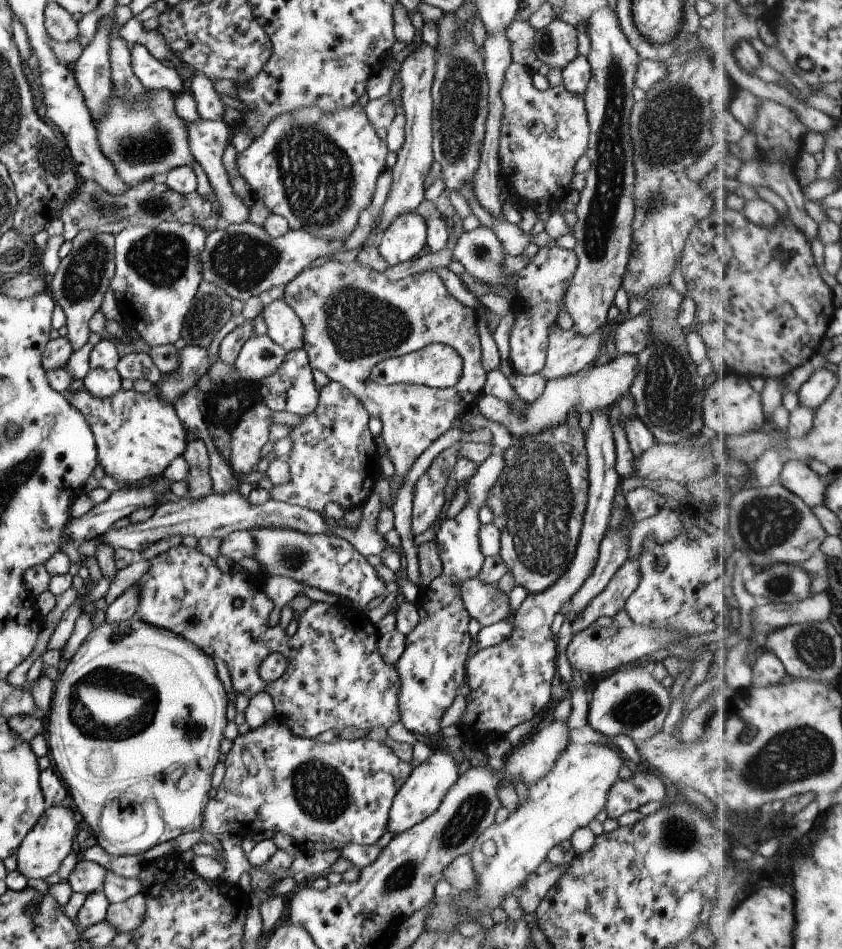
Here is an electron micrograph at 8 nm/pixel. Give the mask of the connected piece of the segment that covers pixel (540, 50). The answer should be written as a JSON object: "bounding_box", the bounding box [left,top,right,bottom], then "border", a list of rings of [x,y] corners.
{"bounding_box":[533,18,578,69],"border":[[[555,18],[547,26],[535,30],[533,52],[547,67],[563,69],[578,56],[575,30]]]}

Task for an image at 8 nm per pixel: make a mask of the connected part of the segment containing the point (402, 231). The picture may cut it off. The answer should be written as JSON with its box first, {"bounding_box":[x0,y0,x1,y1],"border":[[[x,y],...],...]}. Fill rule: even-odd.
{"bounding_box":[377,212,426,267],"border":[[[415,212],[401,214],[378,234],[377,252],[389,267],[407,262],[423,250],[426,244],[424,220]]]}

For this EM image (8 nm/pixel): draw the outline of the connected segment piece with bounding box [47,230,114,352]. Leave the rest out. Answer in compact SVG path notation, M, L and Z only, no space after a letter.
M81 230L71 241L69 254L60 260L55 274L47 279L47 293L54 305L59 306L65 315L67 340L71 350L79 350L88 342L89 320L100 311L104 293L108 290L114 272L114 236L111 234L93 234Z

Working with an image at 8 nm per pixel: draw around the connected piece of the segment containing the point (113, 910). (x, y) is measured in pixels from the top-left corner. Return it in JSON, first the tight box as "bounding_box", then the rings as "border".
{"bounding_box":[104,892,145,933],"border":[[[137,892],[124,902],[109,903],[104,920],[119,933],[130,933],[141,926],[145,916],[145,894]]]}

